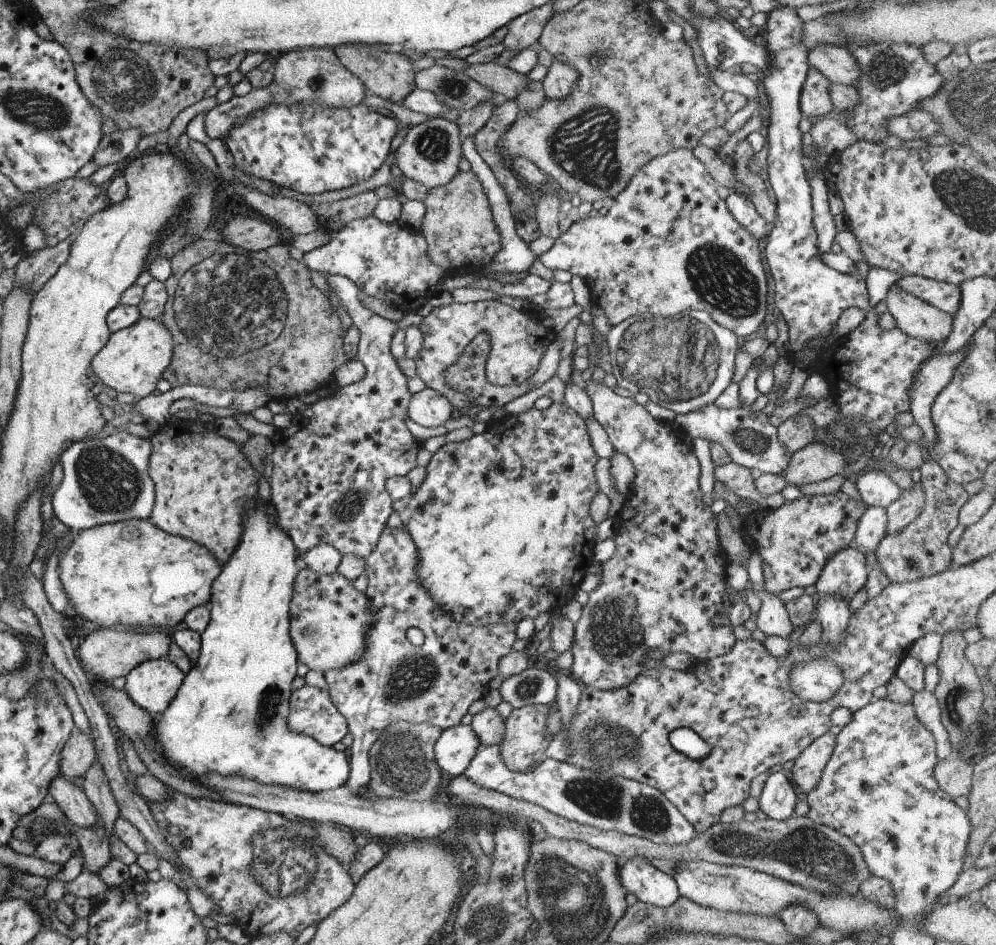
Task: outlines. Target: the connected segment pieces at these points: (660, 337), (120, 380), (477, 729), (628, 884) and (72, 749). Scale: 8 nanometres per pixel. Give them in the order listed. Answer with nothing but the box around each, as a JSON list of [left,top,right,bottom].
[[604,311,739,415],[90,317,172,398],[469,706,504,746],[617,857,678,907],[59,727,97,778]]

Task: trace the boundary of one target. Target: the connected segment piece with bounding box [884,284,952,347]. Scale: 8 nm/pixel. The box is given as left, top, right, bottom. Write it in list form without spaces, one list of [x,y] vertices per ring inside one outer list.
[[[891,286],[884,300],[886,312],[895,320],[895,326],[914,339],[934,347],[943,344],[952,329],[952,315]]]

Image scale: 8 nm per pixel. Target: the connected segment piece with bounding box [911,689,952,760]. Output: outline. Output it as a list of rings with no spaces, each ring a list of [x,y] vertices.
[[[925,689],[913,693],[911,705],[921,726],[933,735],[937,744],[937,760],[952,757],[952,748],[940,721],[940,710],[935,695]]]

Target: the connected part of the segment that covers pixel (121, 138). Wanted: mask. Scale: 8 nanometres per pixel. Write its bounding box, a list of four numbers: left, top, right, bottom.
[91,129,140,168]

